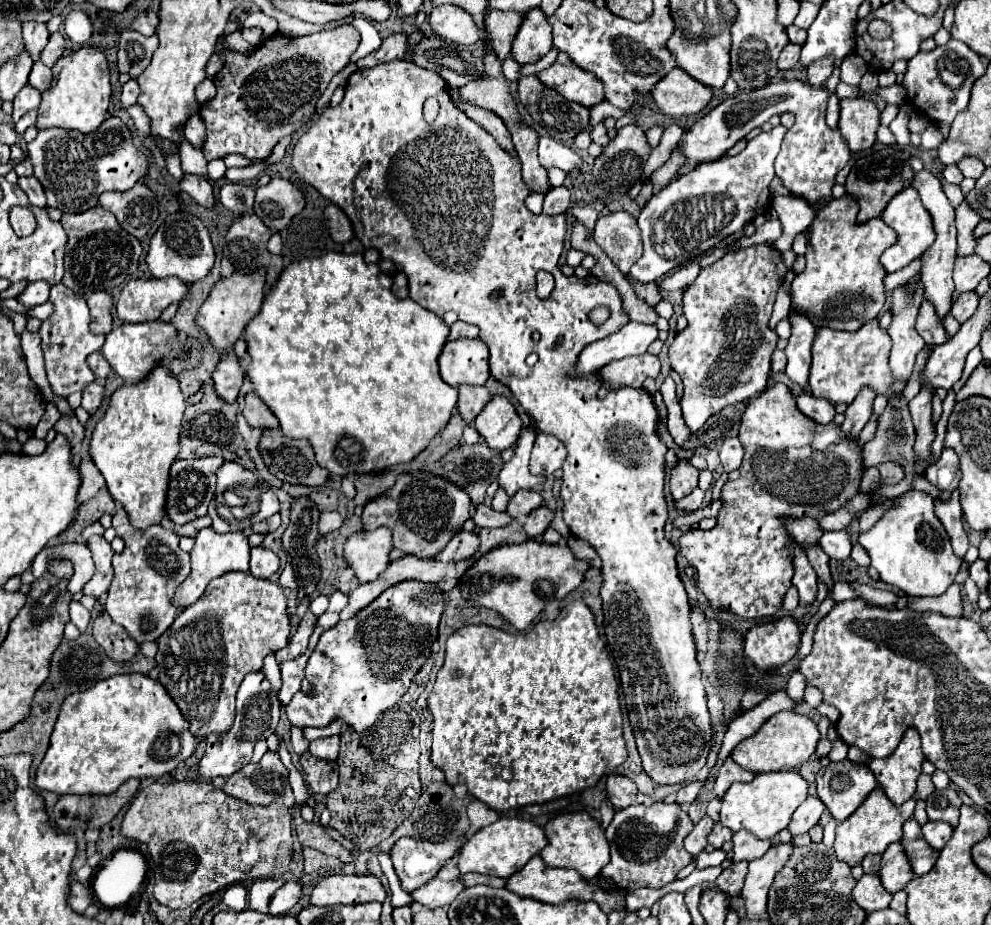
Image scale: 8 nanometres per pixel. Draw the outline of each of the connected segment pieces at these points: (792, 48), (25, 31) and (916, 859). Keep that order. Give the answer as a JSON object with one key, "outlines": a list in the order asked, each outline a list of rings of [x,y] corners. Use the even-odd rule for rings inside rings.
{"outlines":[[[[788,43],[788,45],[782,49],[782,53],[780,53],[780,59],[778,59],[778,69],[786,71],[786,69],[796,67],[798,57],[800,57],[800,45]]],[[[36,21],[22,23],[22,35],[24,35],[26,49],[30,51],[30,55],[32,55],[34,59],[38,59],[42,47],[46,45],[46,41],[48,41],[48,37],[50,37],[46,23],[36,23]]],[[[908,819],[904,823],[904,835],[902,835],[902,847],[904,853],[914,869],[916,875],[924,875],[926,871],[930,871],[938,859],[938,851],[930,849],[930,845],[926,845],[922,833],[920,833],[920,825],[914,819]]]]}

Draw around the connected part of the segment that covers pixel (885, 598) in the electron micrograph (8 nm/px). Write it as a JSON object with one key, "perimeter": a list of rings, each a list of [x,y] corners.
{"perimeter":[[[852,581],[850,587],[856,591],[858,597],[862,597],[868,605],[876,605],[876,607],[894,607],[896,601],[898,601],[898,595],[892,593],[892,591],[884,591],[884,589],[874,589],[870,585],[864,585],[864,583],[858,583],[858,581]]]}

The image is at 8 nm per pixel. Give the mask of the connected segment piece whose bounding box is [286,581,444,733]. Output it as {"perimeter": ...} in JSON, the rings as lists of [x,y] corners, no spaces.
{"perimeter":[[[402,581],[386,589],[352,619],[324,631],[306,665],[306,679],[312,691],[298,691],[286,705],[290,723],[326,727],[340,719],[356,733],[366,733],[382,711],[398,703],[412,677],[426,663],[438,635],[442,609],[444,597],[438,585]]]}

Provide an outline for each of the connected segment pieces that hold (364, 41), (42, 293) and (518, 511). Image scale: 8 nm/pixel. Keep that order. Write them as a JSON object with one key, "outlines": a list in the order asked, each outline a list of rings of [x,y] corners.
{"outlines":[[[[354,17],[352,19],[353,25],[360,33],[361,41],[358,49],[352,54],[350,59],[351,62],[356,63],[358,59],[365,57],[366,55],[372,53],[374,49],[378,49],[378,45],[382,43],[378,31],[374,29],[374,25],[368,21],[368,19],[362,19],[362,17]]],[[[36,281],[32,285],[28,285],[18,297],[16,301],[26,305],[26,307],[34,307],[34,305],[42,305],[48,301],[48,295],[50,295],[50,285],[44,283],[44,281]]],[[[520,489],[518,493],[514,493],[514,497],[510,497],[508,507],[506,507],[506,515],[510,517],[518,517],[518,515],[528,515],[532,509],[542,505],[542,497],[532,491],[532,489]]]]}

